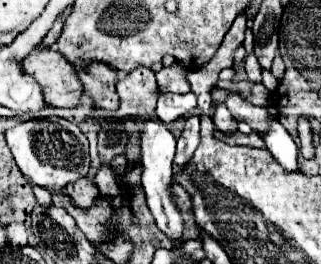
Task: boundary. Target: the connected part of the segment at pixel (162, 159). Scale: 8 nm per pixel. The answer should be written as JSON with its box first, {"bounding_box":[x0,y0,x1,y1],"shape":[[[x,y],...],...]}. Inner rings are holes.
{"bounding_box":[138,121,184,241],"shape":[[[138,121],[140,129],[142,129],[142,187],[144,187],[144,195],[148,201],[148,207],[156,219],[158,229],[170,237],[172,241],[182,241],[182,231],[184,231],[184,219],[174,203],[172,197],[172,159],[174,159],[174,151],[176,151],[176,137],[166,129],[164,123],[160,121]]]}

